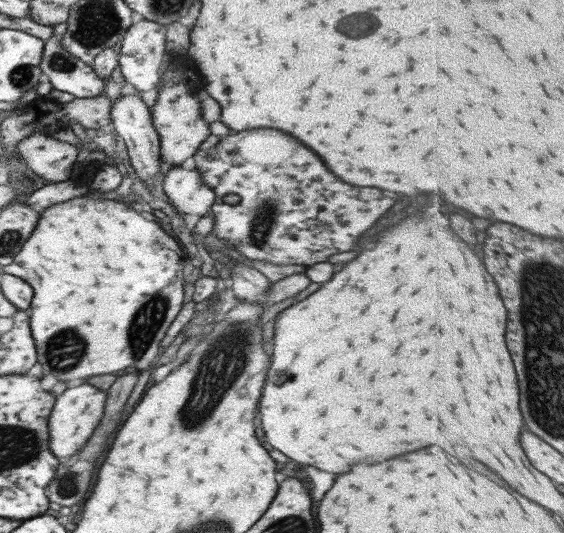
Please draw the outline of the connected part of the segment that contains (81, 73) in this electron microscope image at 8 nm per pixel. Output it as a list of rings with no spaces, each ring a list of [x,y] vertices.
[[[66,22],[56,25],[53,35],[44,42],[40,64],[43,77],[55,90],[69,92],[77,98],[98,97],[105,90],[106,82],[97,76],[91,65],[67,51],[61,43],[66,30]]]

